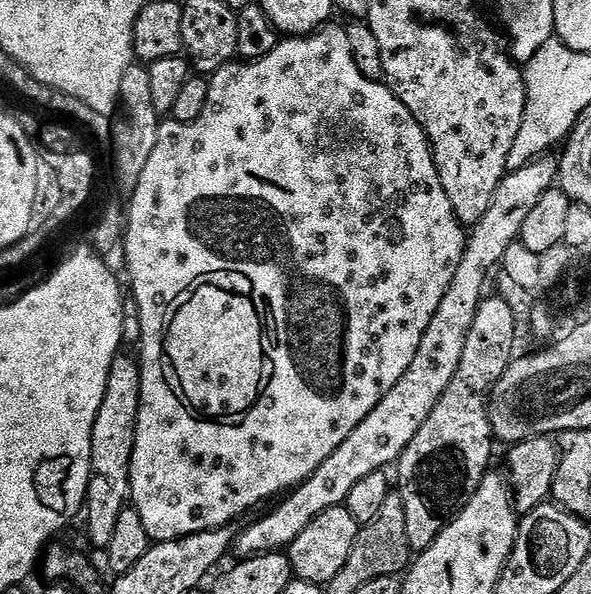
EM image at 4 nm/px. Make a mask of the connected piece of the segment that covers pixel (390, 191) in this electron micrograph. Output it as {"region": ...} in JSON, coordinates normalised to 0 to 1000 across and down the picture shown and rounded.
{"region":[[[548,44],[525,59],[481,64],[469,76],[469,82],[462,82],[462,89],[425,104],[393,103],[355,128],[354,170],[347,170],[347,185],[342,187],[340,197],[333,197],[333,204],[271,205],[259,258],[254,259],[252,271],[240,286],[228,322],[218,330],[222,355],[218,348],[212,362],[212,401],[205,411],[205,423],[206,428],[215,428],[215,463],[222,468],[222,490],[228,495],[225,517],[234,524],[239,540],[234,582],[242,584],[242,604],[239,603],[235,621],[239,682],[222,778],[218,847],[239,870],[239,884],[245,884],[245,897],[252,897],[252,904],[261,912],[277,914],[327,897],[381,887],[387,880],[409,875],[409,867],[416,860],[428,859],[437,847],[445,847],[464,833],[477,835],[514,813],[558,769],[563,756],[570,756],[570,749],[577,749],[577,742],[584,742],[584,736],[591,736],[597,722],[604,722],[604,715],[618,709],[618,702],[624,702],[624,695],[640,682],[645,668],[651,668],[651,662],[658,662],[658,655],[665,655],[665,648],[672,648],[672,641],[685,635],[692,614],[699,614],[699,601],[706,601],[706,581],[712,581],[712,567],[719,567],[719,554],[726,554],[726,540],[733,540],[733,527],[739,527],[739,513],[746,513],[746,500],[753,500],[753,487],[760,487],[760,473],[766,473],[766,460],[773,460],[773,446],[780,446],[792,391],[766,359],[766,345],[760,345],[760,332],[753,332],[753,318],[736,283],[736,266],[729,261],[723,226],[712,217],[699,190],[692,190],[692,184],[679,177],[679,170],[665,158],[653,138],[624,136],[624,130],[618,130],[611,116],[604,116],[604,103],[597,103],[597,82],[591,82],[585,51],[579,44],[560,44]]]}

